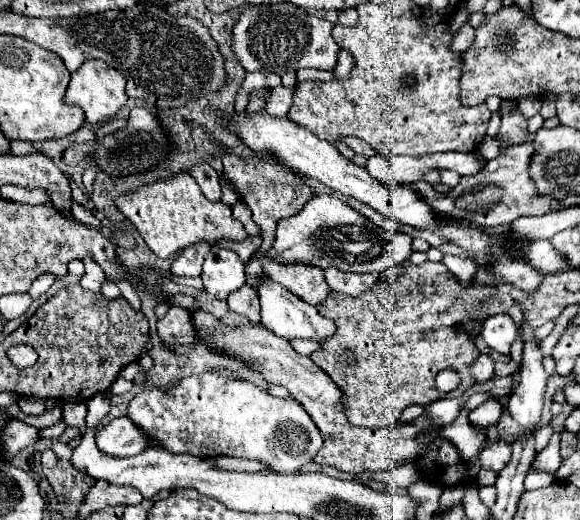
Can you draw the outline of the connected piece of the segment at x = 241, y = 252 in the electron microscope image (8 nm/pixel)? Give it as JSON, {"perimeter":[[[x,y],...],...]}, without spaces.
{"perimeter":[[[248,235],[244,241],[230,241],[230,239],[222,239],[222,241],[218,241],[218,247],[228,247],[228,249],[232,249],[244,263],[248,263],[250,261],[250,257],[254,255],[254,251],[256,249],[260,249],[260,239],[258,239],[258,235],[254,237],[254,235]]]}

